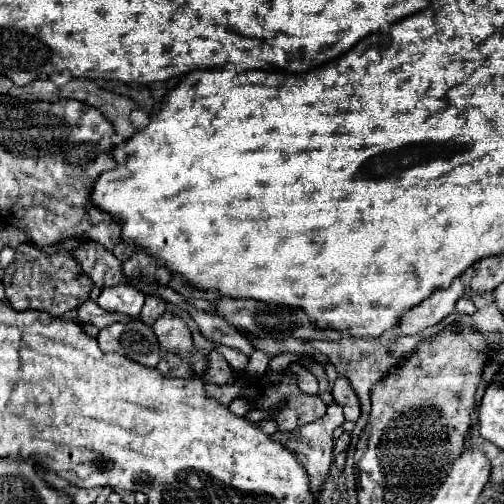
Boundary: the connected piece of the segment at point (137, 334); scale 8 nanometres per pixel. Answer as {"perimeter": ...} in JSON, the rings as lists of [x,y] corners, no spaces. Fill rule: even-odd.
{"perimeter":[[[143,321],[131,323],[113,323],[99,331],[99,347],[103,351],[115,351],[131,361],[143,363],[147,367],[157,367],[161,361],[161,349],[151,325]]]}

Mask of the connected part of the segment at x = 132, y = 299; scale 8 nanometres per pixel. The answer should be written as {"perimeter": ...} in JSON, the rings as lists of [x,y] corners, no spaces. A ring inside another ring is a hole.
{"perimeter":[[[131,285],[105,287],[97,297],[97,305],[107,311],[119,311],[133,317],[139,317],[145,303],[145,295]]]}

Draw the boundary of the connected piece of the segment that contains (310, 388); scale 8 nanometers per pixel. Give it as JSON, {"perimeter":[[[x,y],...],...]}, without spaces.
{"perimeter":[[[291,363],[291,373],[295,373],[295,377],[297,377],[299,389],[303,389],[305,393],[311,393],[311,395],[317,393],[317,379],[305,367],[301,367],[297,363]]]}

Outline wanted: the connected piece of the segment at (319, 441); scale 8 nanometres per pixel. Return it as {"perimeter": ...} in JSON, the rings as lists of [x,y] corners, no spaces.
{"perimeter":[[[333,401],[333,403],[327,407],[327,413],[325,413],[321,419],[317,419],[315,423],[303,425],[303,427],[299,427],[299,429],[295,429],[295,431],[289,431],[289,433],[287,433],[287,431],[285,431],[285,433],[283,433],[283,431],[277,431],[277,433],[273,435],[275,441],[283,443],[289,451],[293,451],[293,453],[297,455],[299,463],[305,465],[305,469],[309,471],[311,485],[313,485],[313,489],[315,489],[317,495],[321,495],[321,485],[323,485],[323,481],[325,481],[325,477],[327,477],[327,471],[329,471],[329,465],[331,465],[331,457],[333,457],[333,431],[335,431],[337,427],[341,427],[343,421],[345,421],[343,409],[341,409],[339,403]]]}

